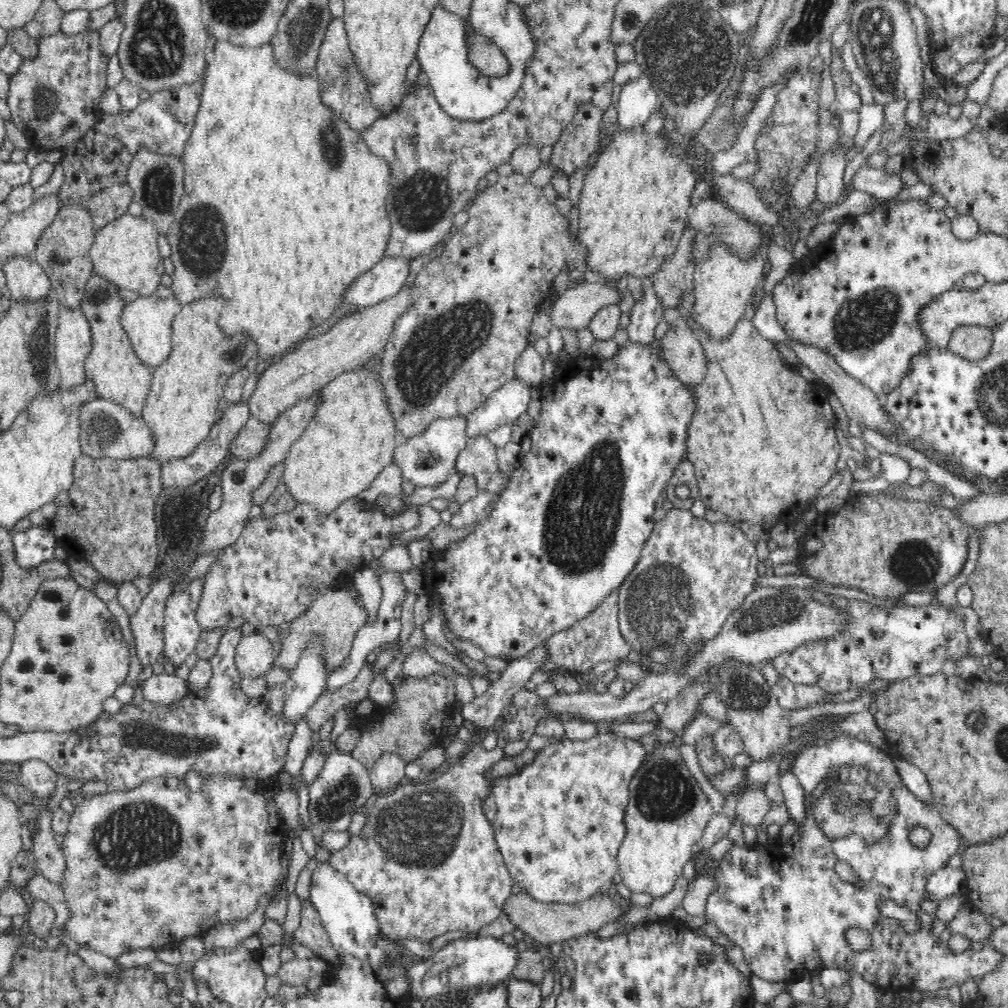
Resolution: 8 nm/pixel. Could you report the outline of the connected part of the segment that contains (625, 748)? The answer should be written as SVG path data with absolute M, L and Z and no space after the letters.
M603 728L598 736L594 736L594 738L589 738L588 740L574 741L566 738L561 742L551 743L549 746L545 746L542 750L539 750L533 756L533 759L517 771L516 774L496 778L490 782L490 793L483 806L484 815L494 825L496 841L498 841L498 846L500 846L504 864L508 867L515 883L522 887L522 892L527 893L540 902L574 904L586 901L594 894L608 887L619 866L617 854L626 830L624 813L625 807L629 803L629 780L632 778L634 771L639 769L640 765L643 765L642 761L647 750L638 740L614 736L607 729Z

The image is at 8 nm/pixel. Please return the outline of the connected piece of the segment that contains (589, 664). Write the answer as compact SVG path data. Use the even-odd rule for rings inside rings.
M616 591L584 618L544 639L541 645L547 652L548 658L576 675L591 672L600 662L618 661L633 656L632 643L620 631L618 602L619 596Z

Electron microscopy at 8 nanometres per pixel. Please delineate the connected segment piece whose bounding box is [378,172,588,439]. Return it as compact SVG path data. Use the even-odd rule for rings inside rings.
M513 172L511 175L500 177L495 185L482 186L481 191L470 202L467 213L469 218L462 226L454 228L441 255L435 257L416 273L414 280L415 302L410 310L407 310L396 320L396 326L390 334L390 340L384 348L382 361L380 362L380 377L384 383L385 398L391 412L397 421L397 429L403 437L412 438L414 434L420 434L426 430L426 426L438 418L450 418L450 416L462 416L467 418L476 408L500 388L502 383L515 376L515 360L530 342L531 324L534 314L539 311L542 302L552 296L552 280L560 272L571 270L574 272L587 264L588 247L580 241L570 228L570 220L558 212L558 208L552 202L548 202L542 189L532 185L529 176Z

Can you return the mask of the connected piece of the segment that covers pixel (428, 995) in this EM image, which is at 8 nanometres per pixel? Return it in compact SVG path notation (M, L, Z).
M492 936L458 939L446 944L432 959L406 966L403 978L407 982L410 998L429 1002L445 992L462 988L473 991L476 986L485 989L506 982L512 977L511 972L516 968L518 959L519 953L515 946L504 944L502 939Z

